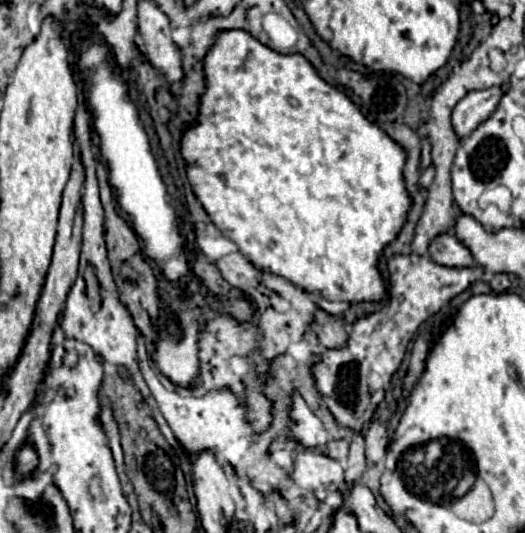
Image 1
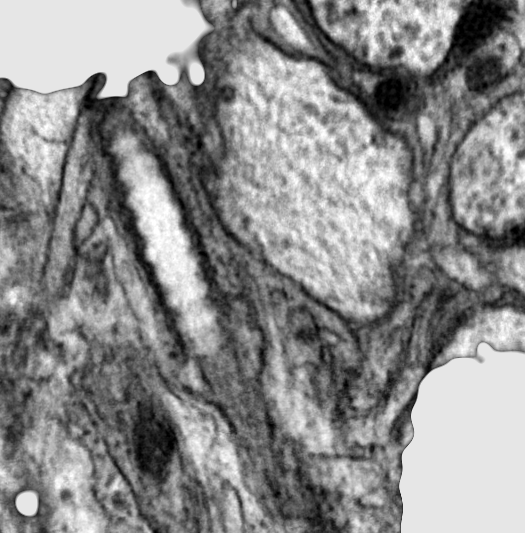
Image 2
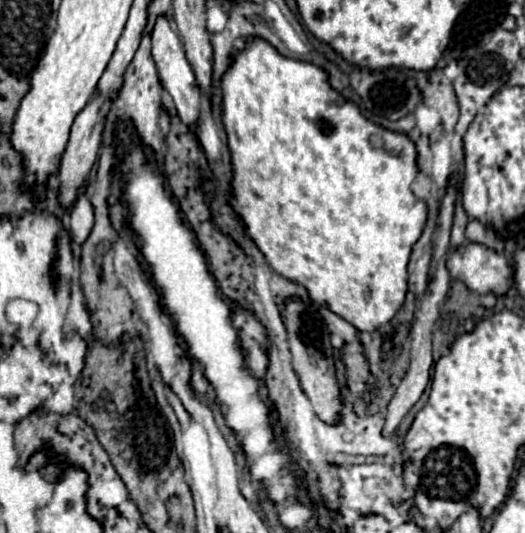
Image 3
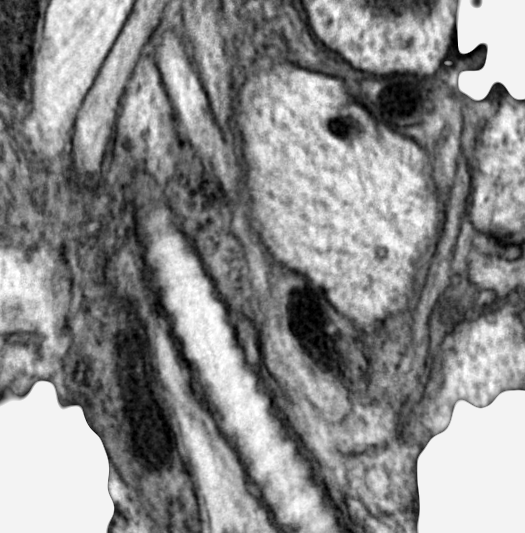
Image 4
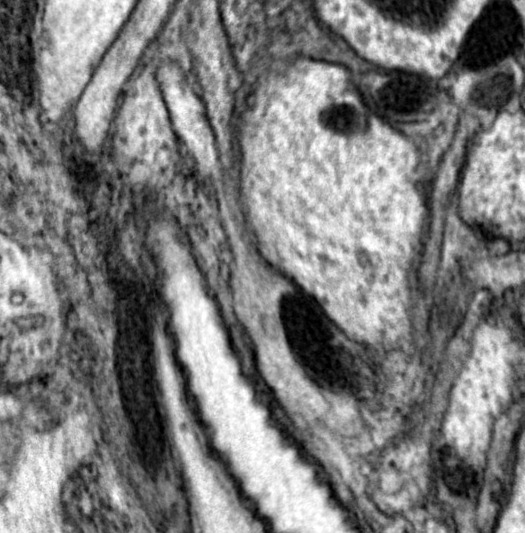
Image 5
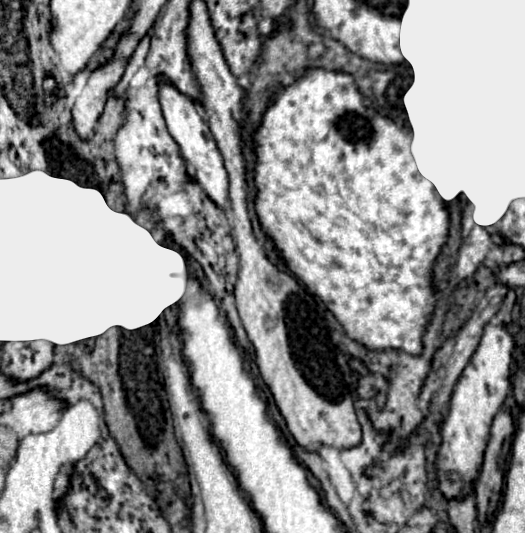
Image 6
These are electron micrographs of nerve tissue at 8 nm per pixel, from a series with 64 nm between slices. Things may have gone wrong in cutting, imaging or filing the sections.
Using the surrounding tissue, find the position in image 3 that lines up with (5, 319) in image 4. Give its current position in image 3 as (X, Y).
(10, 323)

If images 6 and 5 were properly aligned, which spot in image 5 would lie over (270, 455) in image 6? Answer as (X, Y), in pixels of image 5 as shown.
(275, 458)

